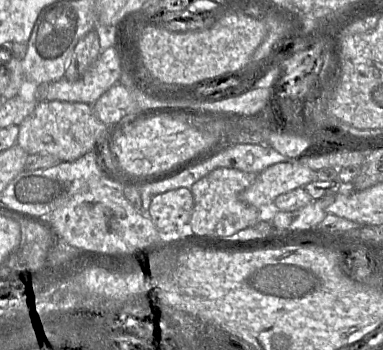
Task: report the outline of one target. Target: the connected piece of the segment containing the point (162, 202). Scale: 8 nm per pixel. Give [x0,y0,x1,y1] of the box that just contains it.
[148,188,193,232]

